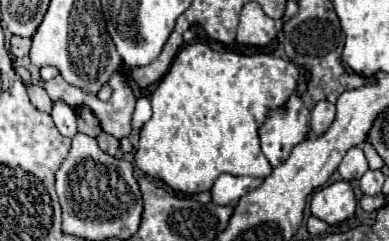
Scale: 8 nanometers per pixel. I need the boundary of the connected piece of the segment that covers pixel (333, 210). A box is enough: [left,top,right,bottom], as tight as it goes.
[310,180,356,224]

